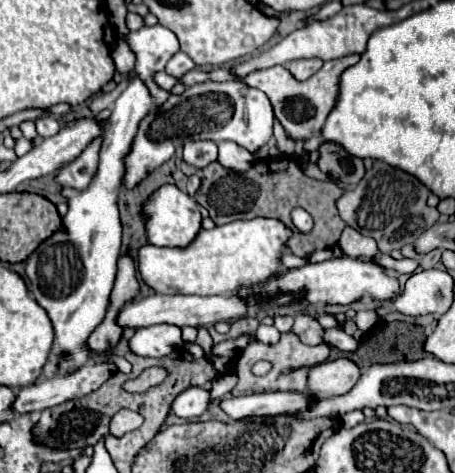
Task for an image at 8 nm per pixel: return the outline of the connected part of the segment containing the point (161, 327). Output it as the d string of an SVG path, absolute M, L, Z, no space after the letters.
M169 323L141 327L129 341L131 351L143 357L165 357L175 349L183 347L181 329Z

